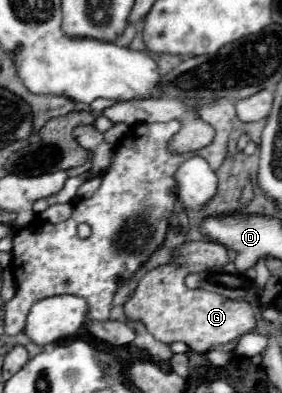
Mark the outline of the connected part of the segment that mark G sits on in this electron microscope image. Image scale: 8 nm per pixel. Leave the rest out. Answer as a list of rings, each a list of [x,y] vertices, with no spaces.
[[[184,241],[174,249],[170,263],[148,271],[138,281],[132,297],[124,303],[126,319],[142,321],[146,329],[162,343],[182,341],[198,353],[226,345],[236,337],[252,331],[256,327],[256,313],[250,301],[228,299],[206,289],[188,289],[184,283],[186,275],[196,271],[220,271],[228,261],[228,251],[218,243]]]

